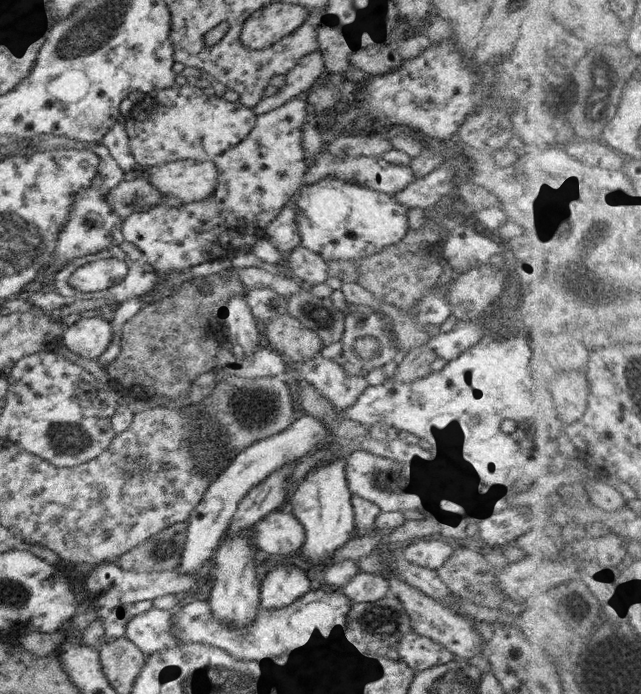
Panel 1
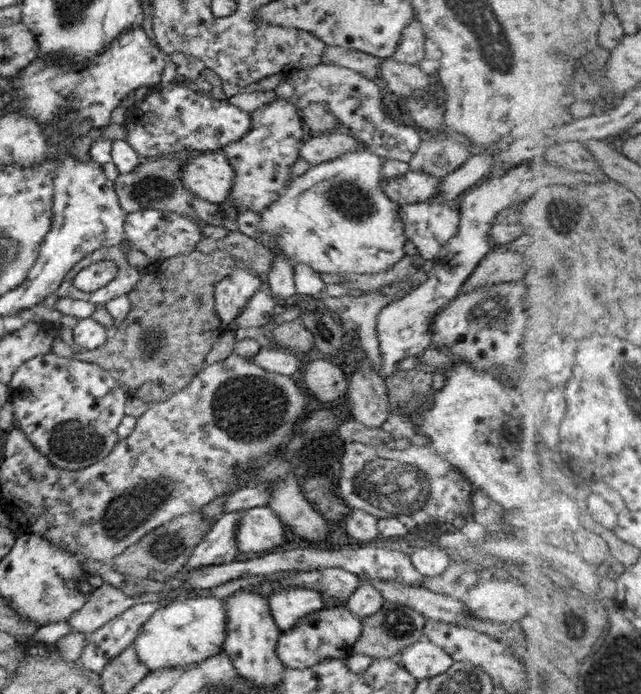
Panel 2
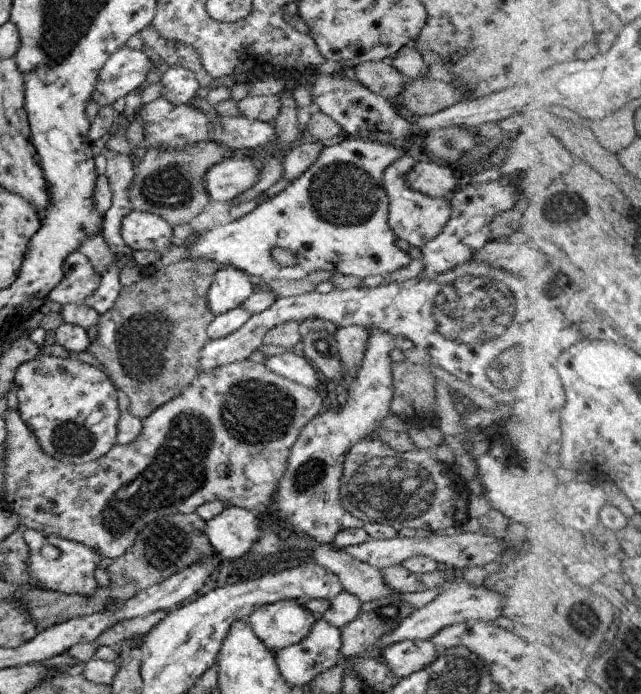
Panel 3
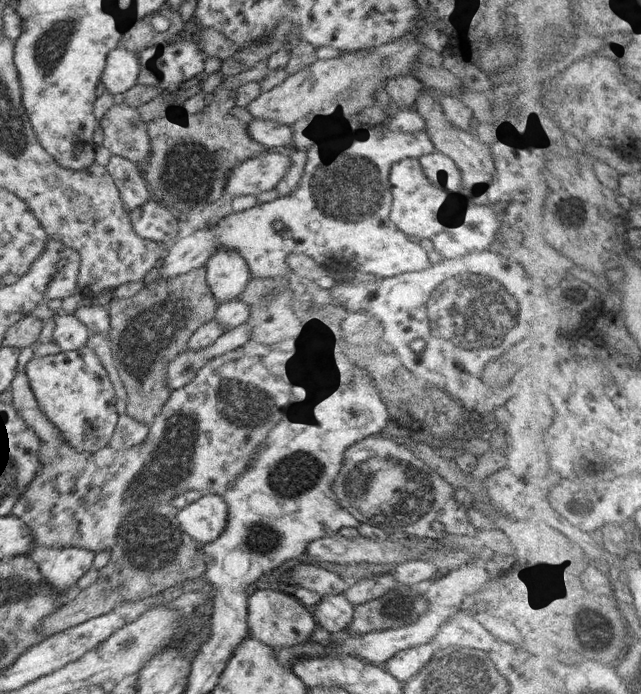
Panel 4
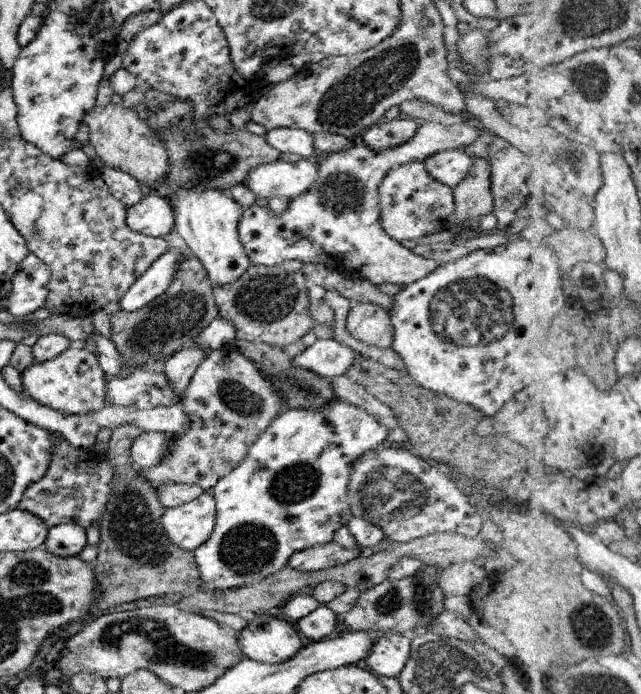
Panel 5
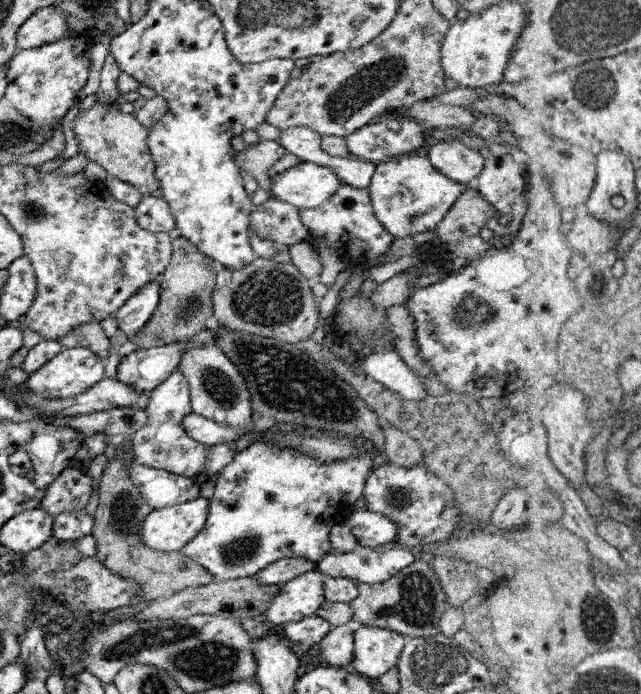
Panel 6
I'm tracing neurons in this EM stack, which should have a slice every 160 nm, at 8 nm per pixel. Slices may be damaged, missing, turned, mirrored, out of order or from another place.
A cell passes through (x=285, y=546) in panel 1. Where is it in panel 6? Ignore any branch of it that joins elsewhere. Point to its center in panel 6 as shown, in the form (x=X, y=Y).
(x=170, y=529)

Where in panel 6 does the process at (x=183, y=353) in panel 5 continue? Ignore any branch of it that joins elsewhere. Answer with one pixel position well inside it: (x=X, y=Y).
(x=162, y=444)

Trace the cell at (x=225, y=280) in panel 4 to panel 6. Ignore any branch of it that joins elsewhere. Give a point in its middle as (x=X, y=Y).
(x=178, y=49)

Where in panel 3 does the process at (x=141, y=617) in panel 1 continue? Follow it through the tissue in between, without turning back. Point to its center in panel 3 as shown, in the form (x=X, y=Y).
(x=175, y=652)

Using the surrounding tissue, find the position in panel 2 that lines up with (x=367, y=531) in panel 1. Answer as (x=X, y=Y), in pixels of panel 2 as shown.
(x=369, y=532)

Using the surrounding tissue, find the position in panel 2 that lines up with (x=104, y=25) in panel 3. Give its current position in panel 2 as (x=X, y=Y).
(x=109, y=22)

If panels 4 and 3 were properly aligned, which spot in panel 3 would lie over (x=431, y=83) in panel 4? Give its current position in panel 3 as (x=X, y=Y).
(x=434, y=87)

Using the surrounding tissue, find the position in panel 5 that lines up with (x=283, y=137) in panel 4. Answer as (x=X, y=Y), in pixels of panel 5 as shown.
(x=282, y=141)

